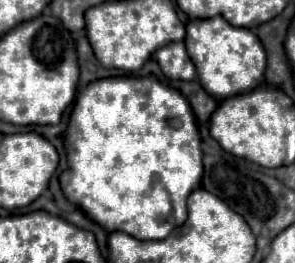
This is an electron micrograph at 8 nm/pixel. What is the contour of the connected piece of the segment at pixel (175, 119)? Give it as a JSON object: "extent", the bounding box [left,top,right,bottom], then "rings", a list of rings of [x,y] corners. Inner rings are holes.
{"extent":[61,76,203,240],"rings":[[[121,76],[121,78],[103,78],[103,80],[91,82],[85,90],[81,90],[81,94],[75,100],[75,108],[71,112],[69,126],[67,126],[65,150],[67,150],[67,166],[69,168],[61,176],[61,188],[67,196],[67,200],[77,204],[97,224],[117,230],[117,232],[125,232],[137,240],[163,240],[171,234],[173,228],[181,226],[187,220],[187,198],[201,184],[203,152],[201,152],[201,138],[199,138],[199,130],[195,126],[193,110],[191,110],[189,102],[185,102],[185,98],[175,88],[161,84],[153,76],[139,76],[139,78],[137,76]]]}

